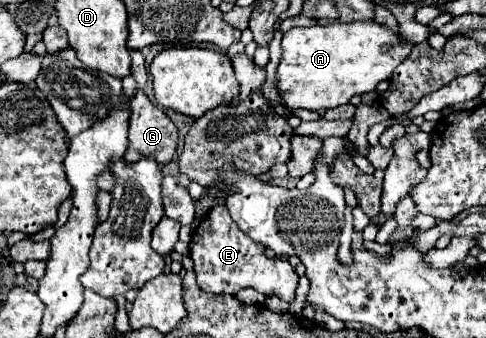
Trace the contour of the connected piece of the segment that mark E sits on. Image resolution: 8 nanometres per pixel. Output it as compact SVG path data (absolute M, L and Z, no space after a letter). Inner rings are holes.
M222 205L212 207L212 211L196 227L190 243L190 257L194 261L194 271L202 291L236 295L244 287L254 287L266 297L276 295L286 303L296 299L298 273L290 261L268 259L264 255L264 247L246 237L244 231L238 231L238 225L230 219L230 213Z

